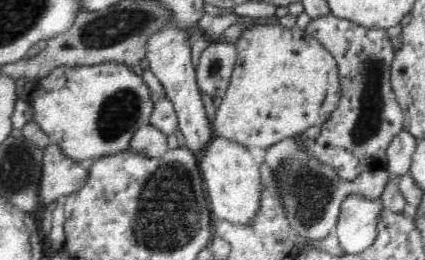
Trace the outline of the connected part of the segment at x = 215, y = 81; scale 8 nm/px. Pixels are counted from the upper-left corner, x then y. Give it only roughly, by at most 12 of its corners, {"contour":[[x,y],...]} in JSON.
{"contour":[[216,41],[195,69],[199,89],[224,97],[235,67],[236,43]]}

